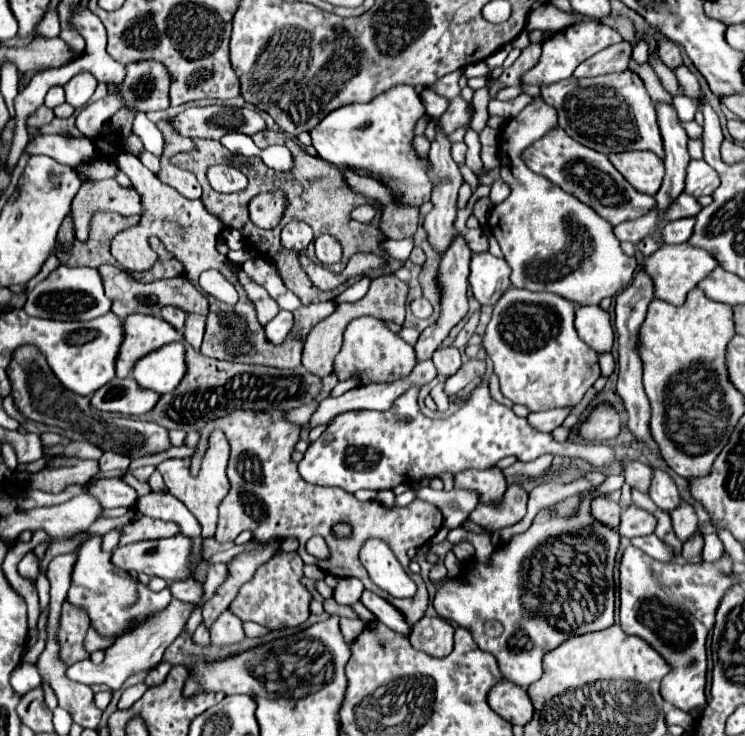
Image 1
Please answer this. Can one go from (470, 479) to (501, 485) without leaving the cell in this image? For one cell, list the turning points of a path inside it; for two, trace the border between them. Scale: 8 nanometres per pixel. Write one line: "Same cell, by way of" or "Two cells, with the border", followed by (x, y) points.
Same cell, by way of (469, 483)

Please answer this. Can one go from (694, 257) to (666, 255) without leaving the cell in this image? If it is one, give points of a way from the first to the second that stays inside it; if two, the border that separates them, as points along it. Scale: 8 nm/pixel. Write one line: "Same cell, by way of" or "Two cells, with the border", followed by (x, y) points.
Same cell, by way of (680, 253)

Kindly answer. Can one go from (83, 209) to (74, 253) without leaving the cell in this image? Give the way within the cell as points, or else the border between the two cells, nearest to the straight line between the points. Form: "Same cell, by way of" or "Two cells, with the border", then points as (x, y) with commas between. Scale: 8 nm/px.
Two cells, with the border (74, 237), (80, 240), (80, 242), (86, 242), (87, 238), (89, 238), (89, 224), (91, 224), (93, 214), (96, 211), (111, 212)

